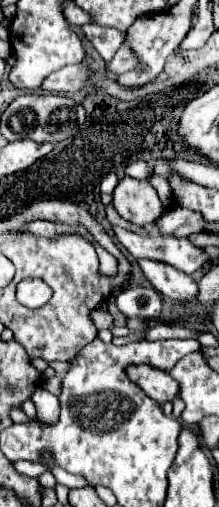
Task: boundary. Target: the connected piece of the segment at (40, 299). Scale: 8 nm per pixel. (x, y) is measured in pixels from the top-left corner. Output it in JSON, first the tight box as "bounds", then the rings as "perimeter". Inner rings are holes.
{"bounds":[17,278,51,308],"perimeter":[[[27,278],[17,285],[17,300],[27,308],[39,308],[46,304],[51,296],[51,288],[39,278]]]}

